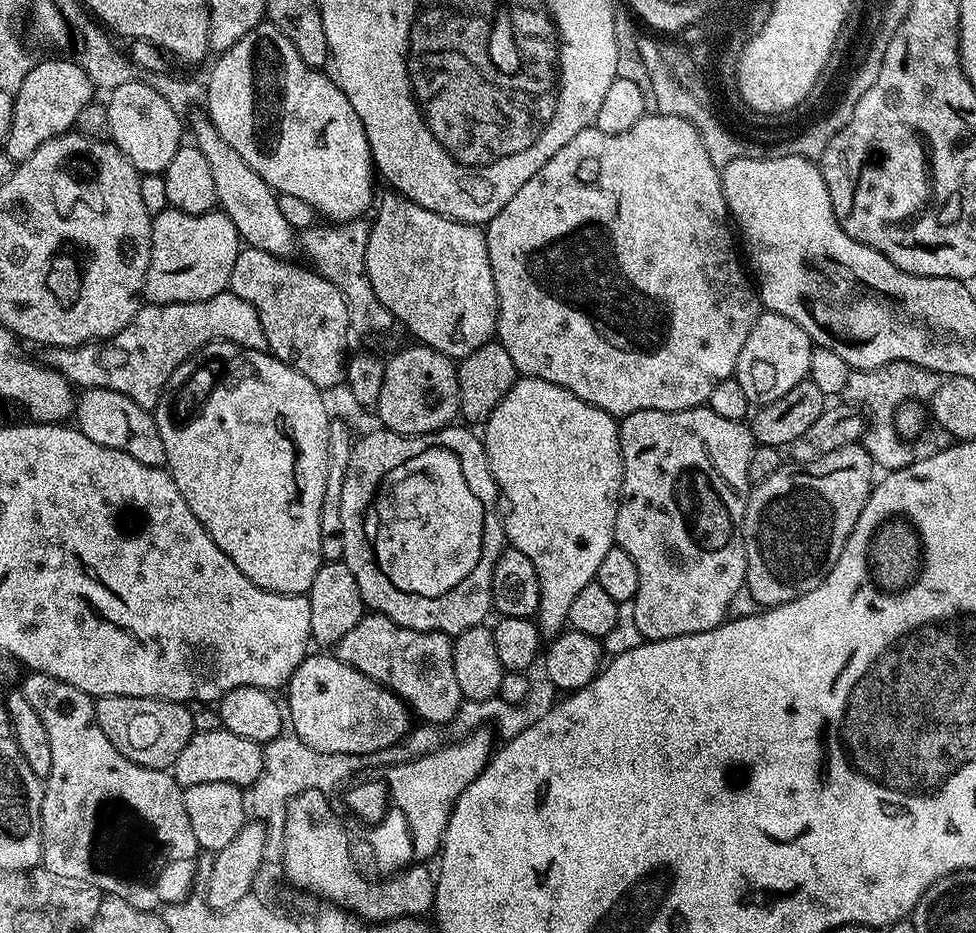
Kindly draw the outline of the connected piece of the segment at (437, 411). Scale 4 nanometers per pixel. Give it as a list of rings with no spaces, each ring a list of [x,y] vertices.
[[[412,342],[409,348],[387,357],[382,378],[382,394],[378,394],[374,411],[380,415],[385,429],[403,436],[421,436],[449,427],[460,410],[457,365],[453,357]]]

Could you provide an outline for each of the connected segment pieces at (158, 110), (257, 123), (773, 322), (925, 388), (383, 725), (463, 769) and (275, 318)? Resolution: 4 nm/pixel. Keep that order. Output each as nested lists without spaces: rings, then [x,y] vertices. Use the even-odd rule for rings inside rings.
[[[143,79],[118,86],[107,97],[108,136],[111,143],[133,164],[141,174],[162,174],[170,166],[170,158],[182,147],[180,122],[182,116],[175,112],[170,102]]]
[[[261,22],[257,28],[250,30],[250,34],[246,34],[234,46],[230,46],[230,50],[219,53],[215,59],[216,65],[213,66],[212,73],[208,76],[206,111],[221,138],[230,142],[230,146],[234,146],[234,150],[238,150],[238,154],[242,154],[242,158],[246,158],[248,165],[272,187],[273,192],[294,194],[294,198],[302,198],[304,201],[310,202],[310,206],[315,212],[323,219],[324,216],[328,219],[325,221],[343,222],[363,217],[364,211],[368,207],[370,207],[369,209],[373,207],[372,187],[375,186],[376,180],[378,181],[378,176],[374,171],[372,151],[370,142],[366,138],[366,130],[362,126],[358,114],[354,114],[354,106],[350,106],[350,98],[346,98],[346,94],[340,89],[335,79],[329,73],[327,76],[327,71],[309,68],[306,62],[302,62],[302,54],[298,54],[298,50],[294,50],[294,42],[290,42],[290,38],[286,38],[286,34],[282,34],[267,22]]]
[[[761,311],[754,330],[750,330],[750,338],[746,338],[746,346],[742,346],[742,354],[738,354],[734,378],[753,405],[778,402],[782,394],[794,390],[794,386],[808,379],[813,347],[812,339],[802,326],[798,326],[798,322],[777,312]]]
[[[892,360],[886,366],[874,370],[854,370],[850,374],[846,396],[853,405],[862,406],[866,413],[862,446],[870,454],[877,469],[884,468],[885,473],[897,472],[909,468],[912,461],[917,459],[918,452],[908,445],[911,443],[896,429],[896,415],[903,404],[931,401],[941,381],[940,373],[902,360]]]
[[[334,654],[305,656],[298,670],[294,670],[294,674],[288,679],[287,692],[286,716],[290,721],[291,731],[303,744],[310,746],[310,750],[318,750],[322,754],[375,757],[379,752],[394,746],[403,736],[408,735],[414,724],[413,713],[396,693],[374,682],[366,674],[354,670],[349,664],[343,664]]]
[[[487,727],[477,728],[463,738],[453,739],[452,744],[445,743],[438,750],[428,752],[416,760],[405,764],[394,764],[387,769],[391,777],[392,802],[399,804],[410,824],[410,835],[414,838],[416,860],[428,862],[439,853],[444,843],[444,831],[448,825],[448,816],[456,804],[456,799],[482,774],[493,755],[494,736]]]
[[[247,246],[241,247],[238,258],[234,262],[234,270],[230,270],[230,282],[228,288],[238,298],[250,302],[254,310],[258,310],[258,322],[262,322],[262,334],[266,334],[268,343],[267,351],[276,359],[281,360],[286,366],[298,370],[314,386],[321,390],[329,390],[336,383],[343,381],[346,376],[346,351],[344,347],[348,344],[350,337],[350,325],[346,314],[346,298],[319,272],[303,263],[291,264],[291,259],[283,256],[275,256],[266,250],[258,250]]]

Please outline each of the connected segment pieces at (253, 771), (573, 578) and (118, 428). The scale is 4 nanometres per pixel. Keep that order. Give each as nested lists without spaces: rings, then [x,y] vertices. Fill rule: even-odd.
[[[221,726],[213,732],[193,731],[190,742],[186,742],[170,771],[183,789],[202,782],[230,782],[244,790],[260,777],[263,769],[264,750],[261,744],[250,742],[250,738],[238,738],[238,734],[227,732]]]
[[[526,376],[517,379],[494,414],[490,414],[482,428],[482,439],[484,455],[506,505],[504,535],[511,547],[522,550],[534,562],[540,579],[538,627],[545,637],[555,637],[568,624],[574,598],[582,586],[595,581],[602,558],[614,547],[620,487],[624,481],[617,417],[587,404],[562,386],[554,386],[554,382]]]
[[[83,389],[76,397],[74,424],[82,434],[86,434],[86,438],[90,438],[90,442],[98,442],[98,446],[122,450],[130,454],[130,458],[138,458],[138,462],[146,466],[164,468],[168,463],[166,450],[162,446],[162,434],[158,434],[155,415],[149,409],[138,406],[134,398],[126,398],[126,394],[118,394],[118,390]]]

